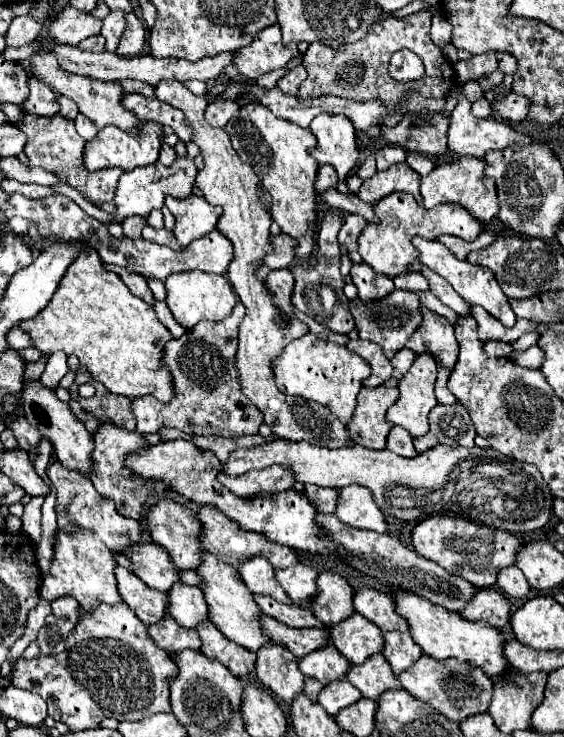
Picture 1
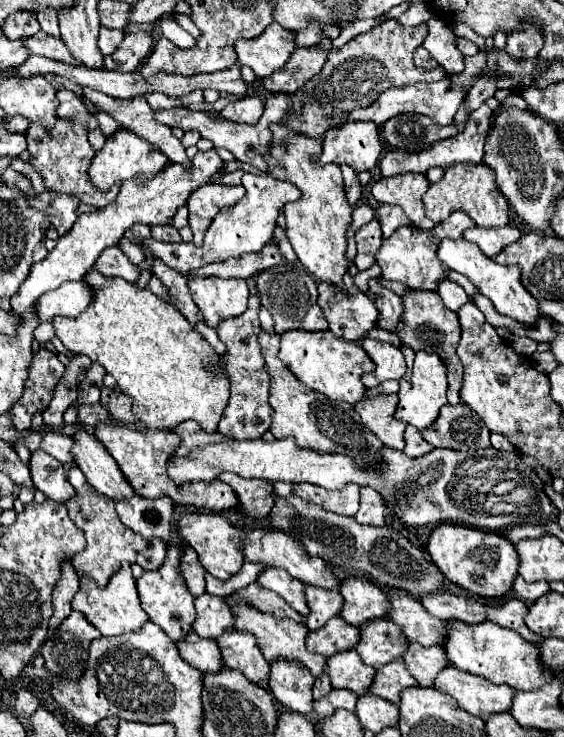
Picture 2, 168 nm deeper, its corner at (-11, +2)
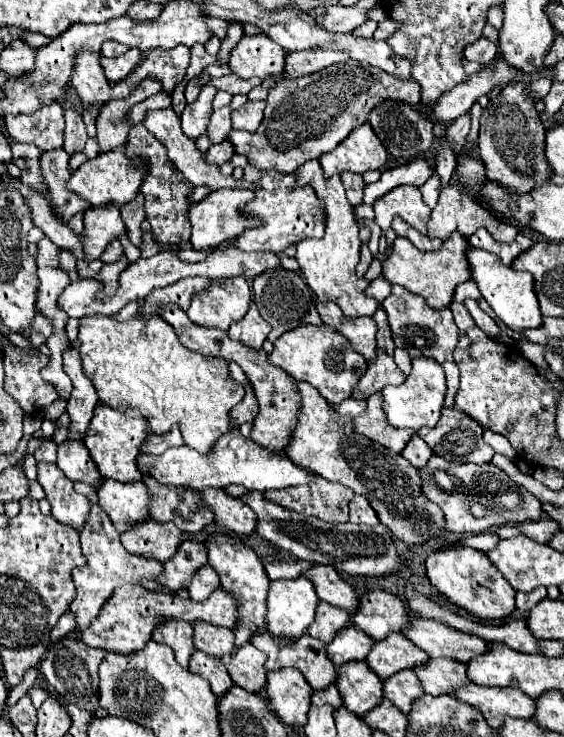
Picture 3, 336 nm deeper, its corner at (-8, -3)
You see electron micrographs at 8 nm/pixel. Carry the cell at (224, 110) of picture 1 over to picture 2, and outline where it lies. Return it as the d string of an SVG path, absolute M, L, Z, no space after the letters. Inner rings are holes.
M252 96L252 98L242 98L242 100L236 100L236 102L230 102L220 114L226 120L238 122L238 124L256 124L260 120L262 112L264 112L262 98Z

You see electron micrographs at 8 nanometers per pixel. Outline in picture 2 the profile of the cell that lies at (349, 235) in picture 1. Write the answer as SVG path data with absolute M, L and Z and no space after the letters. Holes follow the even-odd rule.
M372 220L366 226L362 226L356 232L356 246L358 246L358 254L354 258L354 264L358 270L366 270L376 262L376 252L382 244L382 230L380 230L380 222Z

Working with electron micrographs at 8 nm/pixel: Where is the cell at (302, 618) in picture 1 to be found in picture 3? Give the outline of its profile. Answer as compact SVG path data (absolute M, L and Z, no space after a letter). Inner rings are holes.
M125 583L125 585L117 587L117 591L113 591L113 595L105 601L105 607L101 607L97 619L93 619L93 623L85 631L81 631L79 637L89 647L131 653L131 651L139 651L145 647L145 643L151 639L151 631L153 631L155 623L163 617L185 619L191 623L197 619L203 619L207 623L233 629L233 627L237 627L237 619L239 619L239 603L235 597L231 597L221 587L217 591L213 591L213 595L207 601L193 601L193 599L185 601L177 595L149 591L141 585L133 587L133 583Z

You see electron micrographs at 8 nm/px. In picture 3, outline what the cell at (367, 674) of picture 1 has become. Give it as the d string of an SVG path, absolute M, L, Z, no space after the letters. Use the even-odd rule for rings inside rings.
M403 669L383 681L383 697L403 713L407 713L411 709L411 703L421 695L423 687L411 669Z

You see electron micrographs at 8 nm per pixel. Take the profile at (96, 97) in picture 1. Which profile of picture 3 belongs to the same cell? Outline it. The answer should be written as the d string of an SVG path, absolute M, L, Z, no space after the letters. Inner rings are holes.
M173 109L149 111L149 113L145 113L143 123L145 123L145 127L149 129L149 133L153 133L157 139L161 139L161 143L163 143L165 149L167 149L169 159L175 163L175 167L185 175L185 179L187 179L189 183L193 183L193 185L207 185L207 187L211 187L211 191L223 189L223 187L231 187L231 189L235 189L235 187L247 189L247 187L249 187L249 189L251 189L251 185L249 185L247 181L235 181L233 177L223 177L223 175L219 173L219 167L205 165L203 153L195 147L195 141L191 141L189 137L183 135L183 131L181 131L181 119L179 119L179 115L177 115Z

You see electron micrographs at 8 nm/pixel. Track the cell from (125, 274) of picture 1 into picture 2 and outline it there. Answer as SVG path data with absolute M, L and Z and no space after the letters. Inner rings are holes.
M118 246L106 248L94 262L94 270L98 270L102 276L118 276L126 282L136 282L140 276L140 268L128 262L124 252Z

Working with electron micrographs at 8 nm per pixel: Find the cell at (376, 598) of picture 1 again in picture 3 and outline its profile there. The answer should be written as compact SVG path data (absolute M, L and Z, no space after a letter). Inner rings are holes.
M411 617L411 625L405 635L429 657L449 657L461 663L471 661L487 649L487 643L475 635L467 635L453 627L445 627L439 621L421 617Z

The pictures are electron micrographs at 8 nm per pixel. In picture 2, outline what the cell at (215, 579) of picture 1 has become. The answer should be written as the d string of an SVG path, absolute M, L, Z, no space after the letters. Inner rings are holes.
M240 606L240 610L232 610L232 612L234 612L234 620L236 620L234 628L254 634L258 640L258 646L268 662L276 662L278 658L296 660L296 662L304 664L312 672L312 676L320 676L324 672L326 658L320 654L310 654L306 648L306 636L308 636L308 628L304 628L306 624L292 622L288 618L282 618L282 620L268 618L268 614L260 614L260 610L244 610L244 606Z

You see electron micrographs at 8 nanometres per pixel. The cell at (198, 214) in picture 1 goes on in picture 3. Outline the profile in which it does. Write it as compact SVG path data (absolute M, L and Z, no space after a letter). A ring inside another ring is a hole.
M221 189L221 191L211 191L201 203L193 205L189 209L189 219L193 225L191 233L191 245L193 249L203 249L203 247L215 247L225 239L233 239L239 233L243 233L247 227L257 225L255 219L245 219L239 213L239 207L251 201L255 195L251 189Z

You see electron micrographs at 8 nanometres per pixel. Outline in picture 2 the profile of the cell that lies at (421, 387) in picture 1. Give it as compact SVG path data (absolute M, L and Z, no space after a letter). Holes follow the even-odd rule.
M416 352L414 358L414 366L412 366L412 374L408 378L400 380L400 390L398 390L398 408L396 408L396 418L404 420L412 426L416 426L418 430L430 426L436 418L438 412L446 402L446 390L448 390L448 382L446 382L446 366L442 364L438 354L430 354L430 352Z

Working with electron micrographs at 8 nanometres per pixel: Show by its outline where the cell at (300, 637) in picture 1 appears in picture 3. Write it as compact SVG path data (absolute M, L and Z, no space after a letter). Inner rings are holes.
M349 625L349 627L345 627L345 631L337 631L337 639L333 639L333 643L327 645L327 655L339 667L353 659L365 659L365 655L371 651L373 643L375 641L369 635L365 635L363 631L359 631L353 625Z

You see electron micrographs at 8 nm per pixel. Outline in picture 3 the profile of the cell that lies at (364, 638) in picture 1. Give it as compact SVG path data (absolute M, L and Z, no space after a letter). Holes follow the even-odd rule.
M393 633L383 641L375 641L367 655L367 665L379 679L387 679L401 669L411 669L429 659L429 655L417 649L403 633Z

